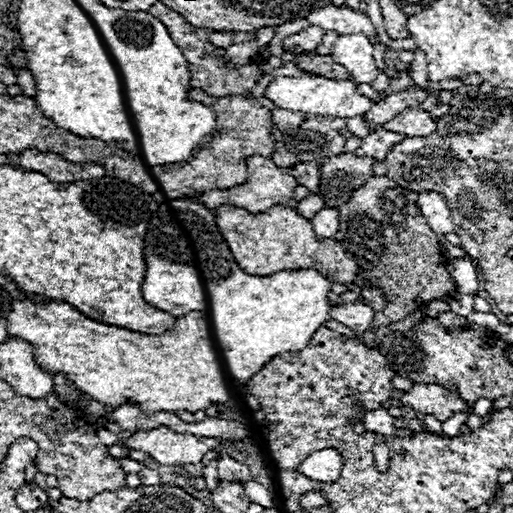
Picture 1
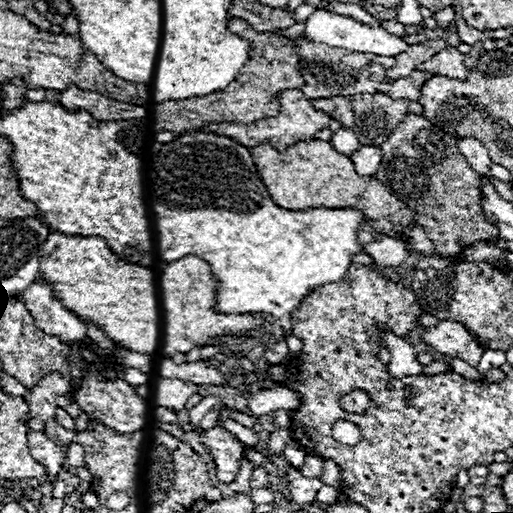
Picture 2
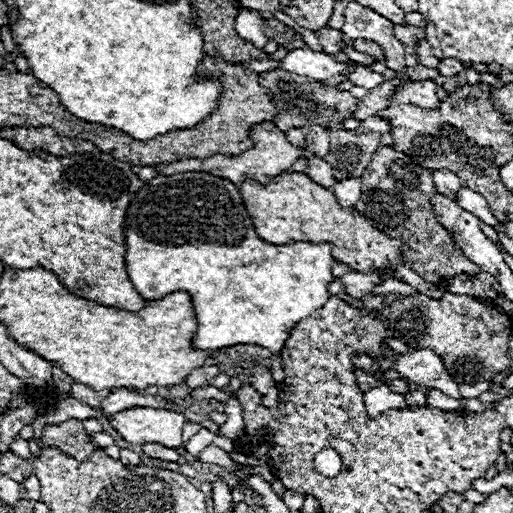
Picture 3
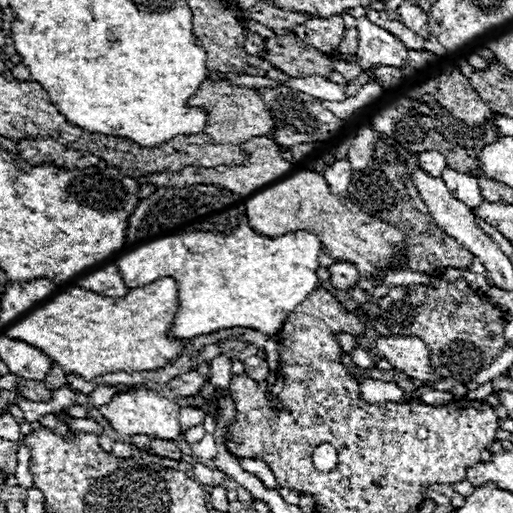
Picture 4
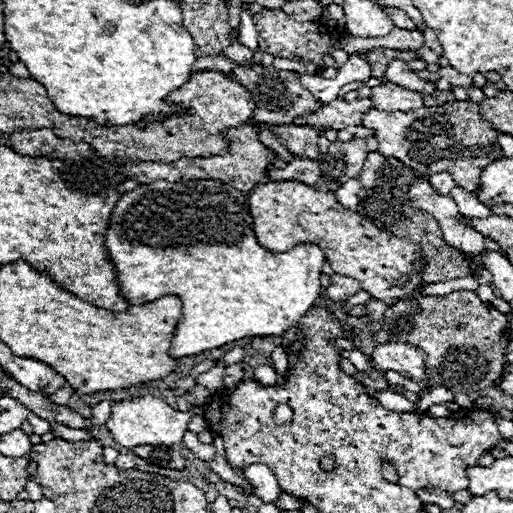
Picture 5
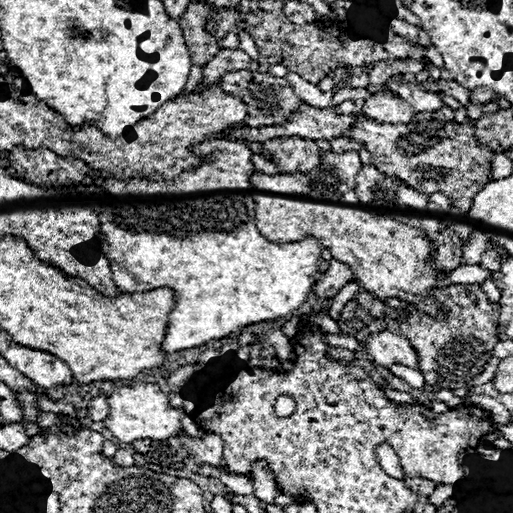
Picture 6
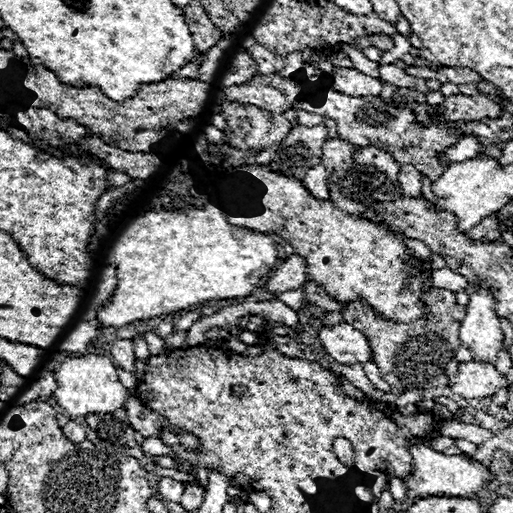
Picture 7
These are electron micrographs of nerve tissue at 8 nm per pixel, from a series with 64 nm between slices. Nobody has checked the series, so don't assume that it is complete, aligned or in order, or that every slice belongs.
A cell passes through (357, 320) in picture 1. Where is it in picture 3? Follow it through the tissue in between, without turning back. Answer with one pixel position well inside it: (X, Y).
(357, 284)

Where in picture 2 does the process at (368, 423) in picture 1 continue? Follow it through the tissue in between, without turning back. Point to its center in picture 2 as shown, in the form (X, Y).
(404, 363)

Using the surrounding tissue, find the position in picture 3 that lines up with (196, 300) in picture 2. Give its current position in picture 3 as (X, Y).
(187, 334)

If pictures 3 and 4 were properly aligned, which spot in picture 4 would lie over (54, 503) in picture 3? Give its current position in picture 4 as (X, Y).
(47, 491)

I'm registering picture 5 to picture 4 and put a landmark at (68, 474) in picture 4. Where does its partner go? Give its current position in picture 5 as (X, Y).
(75, 486)

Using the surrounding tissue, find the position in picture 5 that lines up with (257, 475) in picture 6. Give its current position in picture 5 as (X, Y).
(257, 481)

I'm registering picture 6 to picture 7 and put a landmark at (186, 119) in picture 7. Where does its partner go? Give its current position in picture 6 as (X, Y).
(180, 142)

